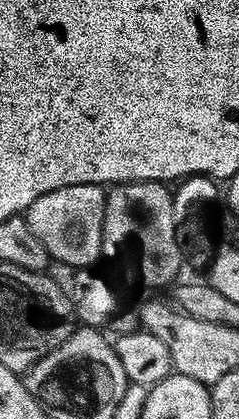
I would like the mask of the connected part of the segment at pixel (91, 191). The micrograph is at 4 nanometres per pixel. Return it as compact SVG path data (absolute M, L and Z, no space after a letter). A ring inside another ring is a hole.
M72 185L59 187L59 191L47 191L47 195L39 195L35 203L26 209L23 216L27 227L35 234L35 239L43 243L54 262L62 261L72 267L93 267L101 257L101 240L103 239L103 215L105 214L106 190L99 185Z

